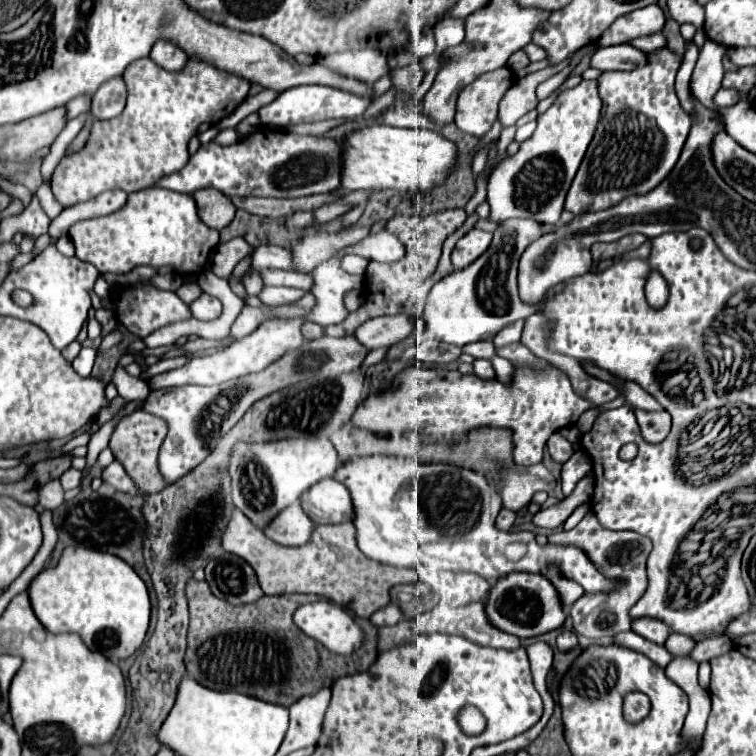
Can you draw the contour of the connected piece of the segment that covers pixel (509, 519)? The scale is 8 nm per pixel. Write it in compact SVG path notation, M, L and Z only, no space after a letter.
M501 509L499 511L499 515L497 515L497 529L501 529L501 531L509 531L511 529L511 525L515 523L515 513L513 511L509 511L509 509Z

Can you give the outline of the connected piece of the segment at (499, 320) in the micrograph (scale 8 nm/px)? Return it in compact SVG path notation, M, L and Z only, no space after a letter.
M531 219L501 221L493 233L491 247L475 263L449 273L431 289L423 309L427 331L439 341L463 347L473 341L493 339L505 325L537 313L541 301L531 305L519 299L517 267L523 251L541 235L541 225Z

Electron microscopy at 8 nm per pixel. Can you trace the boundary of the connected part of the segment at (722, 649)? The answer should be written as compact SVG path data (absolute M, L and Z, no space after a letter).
M711 637L711 639L705 639L705 641L697 643L693 647L693 651L689 653L689 657L695 663L703 663L703 661L711 661L717 655L727 653L729 649L733 649L733 645L731 645L731 641L727 637Z

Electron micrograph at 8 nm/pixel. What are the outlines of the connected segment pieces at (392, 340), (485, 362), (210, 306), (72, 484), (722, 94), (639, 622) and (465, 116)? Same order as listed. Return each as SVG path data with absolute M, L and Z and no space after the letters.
M399 313L389 317L375 317L367 319L357 331L355 337L367 347L367 349L377 349L377 347L387 347L395 345L397 341L409 337L413 333L415 321L409 313Z
M475 359L475 361L473 361L473 367L475 367L475 375L479 375L479 377L483 377L483 379L495 377L495 371L493 371L489 359Z
M203 293L199 299L195 299L191 305L189 305L189 311L195 319L201 319L201 321L211 321L211 319L217 319L221 315L221 301Z
M69 469L69 471L65 471L65 473L61 475L61 485L63 485L63 489L69 491L69 489L79 487L79 485L81 485L81 477L83 477L83 471L79 471L79 469Z
M721 89L715 95L715 103L719 105L735 105L739 101L739 91L737 89Z
M651 617L635 619L635 621L631 623L631 629L633 629L637 635L641 635L641 637L653 641L653 643L659 643L659 645L663 645L665 639L669 637L669 629L665 627L665 623L659 621L659 619L651 619Z
M507 67L489 71L475 79L459 95L455 125L463 133L483 137L491 129L497 117L497 105L511 85L513 73Z

